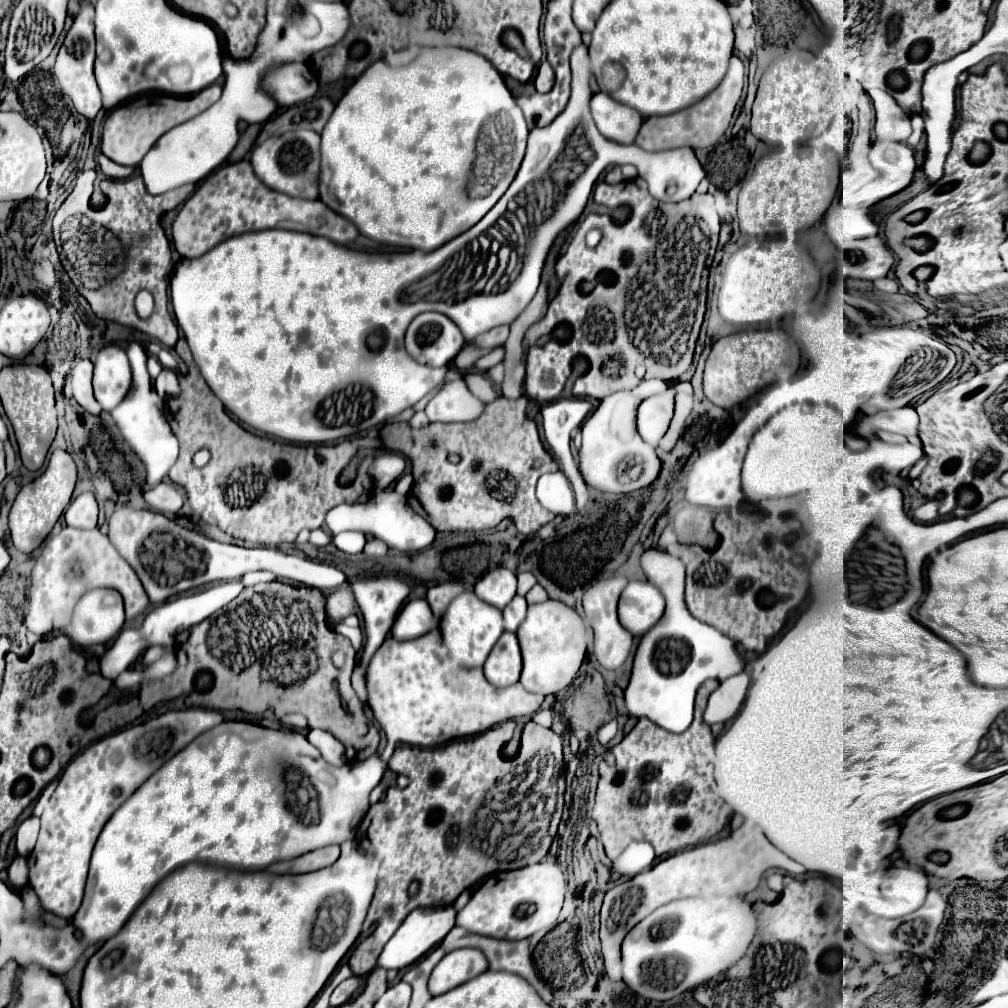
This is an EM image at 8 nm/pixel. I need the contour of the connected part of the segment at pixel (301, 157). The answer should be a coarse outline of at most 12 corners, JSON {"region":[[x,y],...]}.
{"region":[[267,138],[251,154],[271,190],[319,198],[319,138]]}

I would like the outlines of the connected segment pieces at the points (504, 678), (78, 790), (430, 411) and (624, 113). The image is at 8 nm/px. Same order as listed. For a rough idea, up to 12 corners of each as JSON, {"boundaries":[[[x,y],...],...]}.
{"boundaries":[[[513,632],[497,640],[485,662],[485,678],[497,688],[521,676]],[[167,712],[71,760],[41,814],[29,886],[75,916],[111,814],[221,722]],[[463,376],[425,406],[429,422],[477,420],[485,402]],[[605,92],[591,98],[599,132],[633,144],[643,124],[637,110]]]}

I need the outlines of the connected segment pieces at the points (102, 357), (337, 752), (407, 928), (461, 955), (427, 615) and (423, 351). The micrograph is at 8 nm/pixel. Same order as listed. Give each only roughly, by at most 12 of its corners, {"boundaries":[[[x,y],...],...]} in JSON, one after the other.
{"boundaries":[[[123,348],[95,358],[93,390],[111,412],[131,388]],[[325,730],[307,738],[333,766],[345,764],[345,746]],[[417,908],[375,968],[411,966],[455,926],[455,910]],[[477,948],[453,950],[429,978],[433,996],[487,970]],[[427,600],[407,602],[393,624],[397,640],[413,640],[439,626]],[[441,312],[413,318],[405,350],[421,364],[445,366],[465,346]]]}

